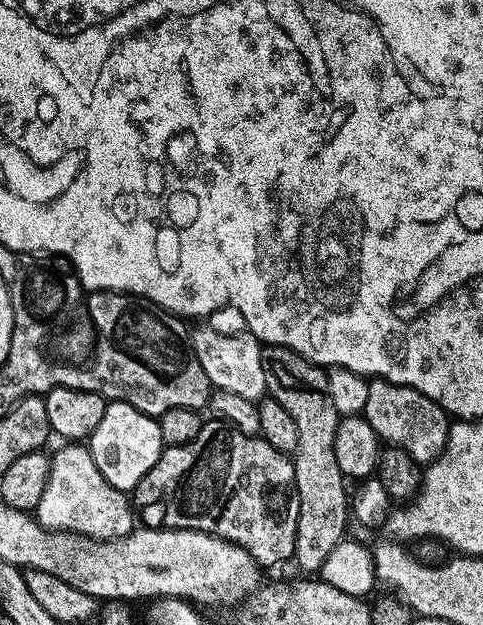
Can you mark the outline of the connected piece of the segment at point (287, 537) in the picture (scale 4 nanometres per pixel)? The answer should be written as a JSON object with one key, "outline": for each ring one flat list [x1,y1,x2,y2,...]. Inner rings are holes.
{"outline":[[218,418,208,419,204,423,201,434,197,434,197,438,193,438,193,442,189,442,185,446,164,447,153,466,153,470,149,470,149,474,145,474,145,478,141,478,141,482,135,488,133,508,138,519,148,528,180,528,181,530,204,532,210,536,219,536,222,540,236,544,238,548,244,548,254,558,255,563,260,566,283,564,286,560,290,561,295,555,299,498,295,495,295,466,292,457,288,453,273,450,273,446,269,446,267,440,258,438,256,435,246,436,244,432,239,432,236,428,232,428,230,424,225,424]]}

